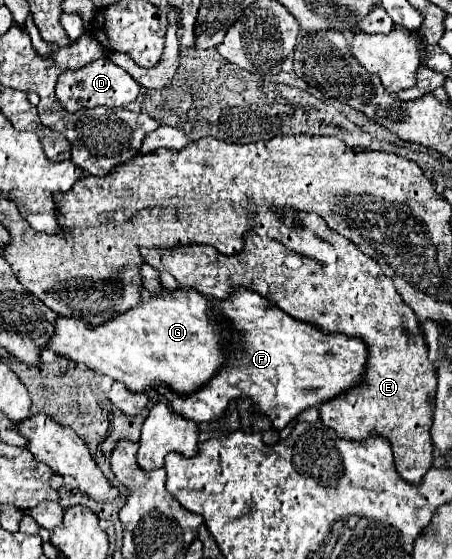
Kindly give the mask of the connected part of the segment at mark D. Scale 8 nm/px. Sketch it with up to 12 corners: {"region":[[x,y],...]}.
{"region":[[109,59],[65,71],[55,93],[67,111],[125,107],[137,81]]}

